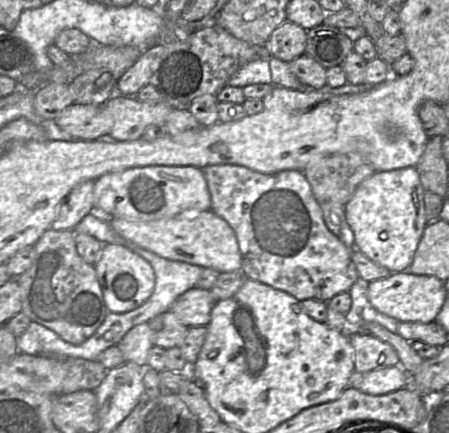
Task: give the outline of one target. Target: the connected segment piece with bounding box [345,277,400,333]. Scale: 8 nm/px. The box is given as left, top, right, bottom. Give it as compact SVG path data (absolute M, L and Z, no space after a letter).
M359 280L356 281L352 287L349 290L349 293L352 298L352 306L349 312L346 315L346 321L347 321L347 333L355 333L355 332L364 332L363 331L363 325L368 322L378 322L385 328L387 328L389 331L393 333L397 333L399 321L393 317L390 317L377 309L373 307L373 305L370 303L367 295L367 284L369 282L364 282Z

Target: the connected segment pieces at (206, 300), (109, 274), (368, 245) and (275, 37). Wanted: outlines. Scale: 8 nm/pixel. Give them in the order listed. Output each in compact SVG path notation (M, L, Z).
M195 286L179 296L169 311L188 328L207 326L215 303L216 300L209 290Z
M103 244L95 263L95 271L109 312L125 313L142 306L155 288L155 273L152 266L122 244Z
M417 167L375 172L357 187L345 207L355 235L354 247L392 272L409 271L428 224Z
M286 20L272 32L263 48L268 57L278 58L289 63L305 54L306 41L307 31Z

